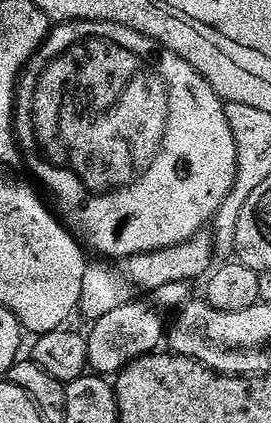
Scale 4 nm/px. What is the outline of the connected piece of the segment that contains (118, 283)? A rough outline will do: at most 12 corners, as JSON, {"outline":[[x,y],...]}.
{"outline":[[212,235],[90,263],[78,311],[89,322],[214,263]]}

